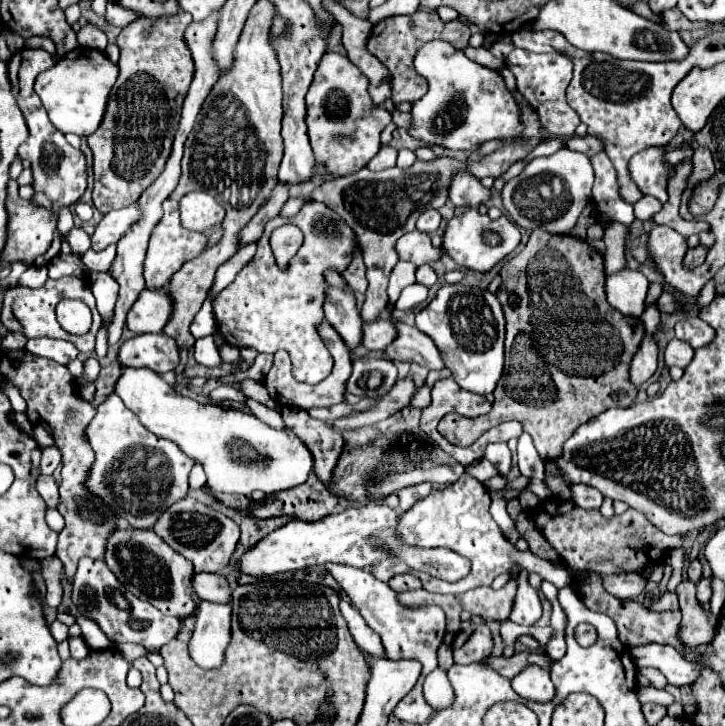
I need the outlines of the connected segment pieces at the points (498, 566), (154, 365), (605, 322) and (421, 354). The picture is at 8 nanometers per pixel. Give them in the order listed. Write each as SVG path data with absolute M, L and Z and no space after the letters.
M464 473L456 483L448 487L432 489L432 493L426 499L418 501L408 511L400 513L398 525L396 525L396 537L400 539L400 543L412 545L412 547L450 547L472 561L472 571L468 573L466 579L458 583L449 583L423 572L418 573L417 577L426 591L442 593L442 595L448 595L448 593L458 595L480 585L492 585L492 581L498 575L512 573L514 565L520 565L528 573L538 573L542 579L550 581L558 589L562 589L564 585L570 585L570 573L564 567L558 569L550 561L536 557L530 549L518 551L512 543L508 543L500 527L496 525L496 521L492 521L488 507L490 507L490 495L484 483Z
M144 333L124 341L118 359L122 365L148 367L156 373L166 373L178 367L180 349L176 341L164 333Z
M532 231L528 245L516 257L508 259L500 269L502 285L498 299L506 315L506 367L502 387L494 391L494 407L488 415L466 419L456 413L446 415L438 431L456 447L470 447L484 431L504 421L520 421L524 431L532 435L534 445L544 461L558 459L564 441L588 419L604 413L612 405L630 405L638 389L630 383L630 361L636 355L644 337L640 319L628 317L612 309L604 293L604 259L584 239L570 235L552 235L546 231Z
M396 323L396 329L398 329L398 337L386 349L390 359L418 363L426 369L444 369L446 367L436 343L426 333L418 331L416 327L404 325L404 323Z

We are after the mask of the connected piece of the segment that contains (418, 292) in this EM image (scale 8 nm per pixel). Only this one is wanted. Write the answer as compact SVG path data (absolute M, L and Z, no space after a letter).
M412 283L412 285L408 285L408 289L402 291L402 295L400 295L400 299L396 301L394 307L406 311L406 309L412 309L412 307L420 305L426 297L428 297L428 287L420 285L420 283Z

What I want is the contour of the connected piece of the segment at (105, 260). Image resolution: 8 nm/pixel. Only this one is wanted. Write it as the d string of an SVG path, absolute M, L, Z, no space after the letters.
M116 244L109 245L106 251L92 251L88 249L86 253L80 255L82 263L92 272L107 272L116 256Z

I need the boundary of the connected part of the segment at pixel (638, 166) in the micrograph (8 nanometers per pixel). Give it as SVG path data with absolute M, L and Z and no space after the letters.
M648 147L630 161L630 175L644 195L652 195L658 201L666 201L668 177L674 173L674 165L664 159L666 147Z

